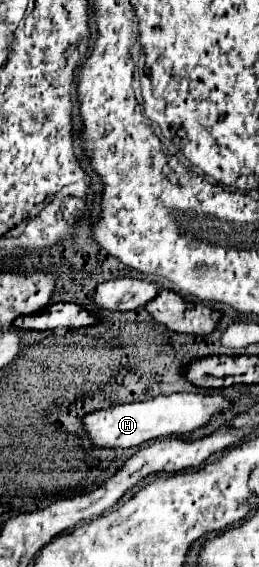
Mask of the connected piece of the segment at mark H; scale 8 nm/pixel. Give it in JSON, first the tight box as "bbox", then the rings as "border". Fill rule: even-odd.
{"bbox":[84,393,232,447],"border":[[[172,393],[172,395],[158,395],[150,401],[142,403],[128,403],[128,405],[116,405],[112,409],[102,409],[94,411],[84,417],[84,427],[90,433],[90,439],[94,445],[100,447],[138,447],[140,443],[148,443],[154,439],[162,437],[172,437],[172,435],[190,435],[192,431],[206,427],[216,413],[224,413],[232,407],[232,401],[222,397],[222,395],[196,395],[196,393]]]}

